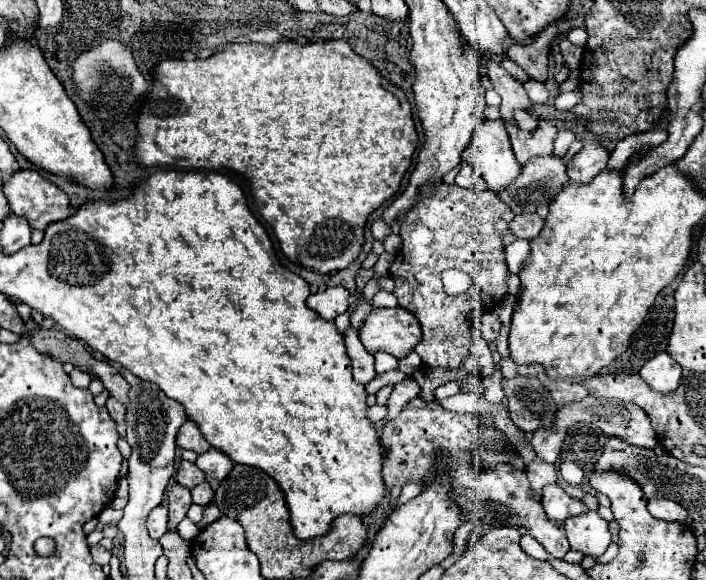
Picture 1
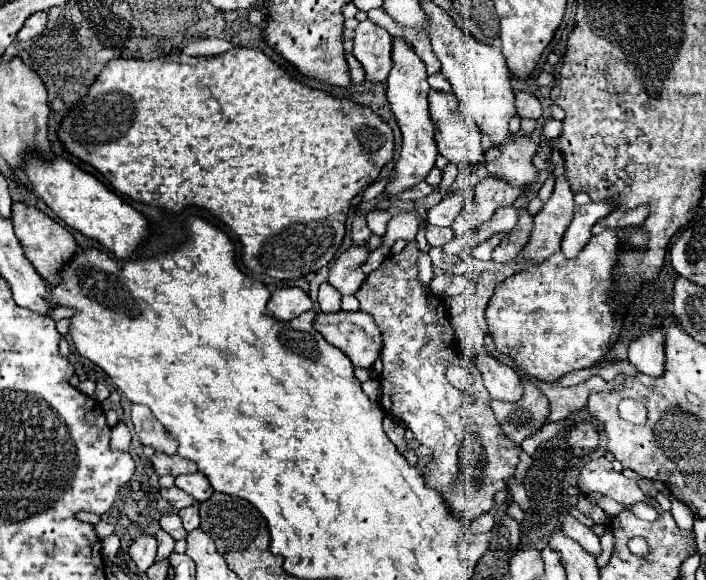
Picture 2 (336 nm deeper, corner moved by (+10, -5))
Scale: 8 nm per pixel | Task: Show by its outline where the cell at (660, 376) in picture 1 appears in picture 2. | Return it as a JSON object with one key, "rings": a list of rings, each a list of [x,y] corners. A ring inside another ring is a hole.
{"rings":[[[652,332],[632,340],[628,346],[628,360],[638,368],[638,372],[658,378],[664,368],[664,336]]]}

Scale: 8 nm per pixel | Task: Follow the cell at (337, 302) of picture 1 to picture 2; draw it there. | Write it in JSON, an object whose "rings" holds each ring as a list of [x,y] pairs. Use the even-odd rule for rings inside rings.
{"rings":[[[280,288],[268,302],[268,310],[280,320],[292,320],[312,308],[314,304],[302,288]]]}

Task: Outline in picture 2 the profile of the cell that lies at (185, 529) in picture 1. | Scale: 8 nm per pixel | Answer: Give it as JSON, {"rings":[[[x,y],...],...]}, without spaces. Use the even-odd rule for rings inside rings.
{"rings":[[[158,528],[158,532],[156,532],[156,540],[158,540],[158,548],[155,561],[168,558],[168,556],[174,552],[174,544],[176,544],[176,540],[174,540],[172,536],[168,536],[166,532],[162,532],[162,528]]]}

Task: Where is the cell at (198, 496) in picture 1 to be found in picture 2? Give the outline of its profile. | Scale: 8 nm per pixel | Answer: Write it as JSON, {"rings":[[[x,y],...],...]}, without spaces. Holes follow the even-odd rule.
{"rings":[[[196,502],[196,504],[188,506],[188,508],[182,508],[178,514],[180,514],[180,518],[182,518],[184,528],[186,528],[188,532],[192,532],[192,530],[198,528],[198,524],[200,524],[200,502]]]}

